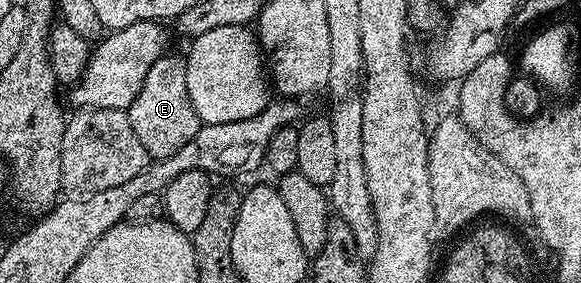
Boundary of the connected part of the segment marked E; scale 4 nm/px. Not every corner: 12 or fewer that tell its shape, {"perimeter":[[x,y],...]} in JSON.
{"perimeter":[[187,63],[149,67],[127,108],[148,158],[164,161],[197,135]]}

